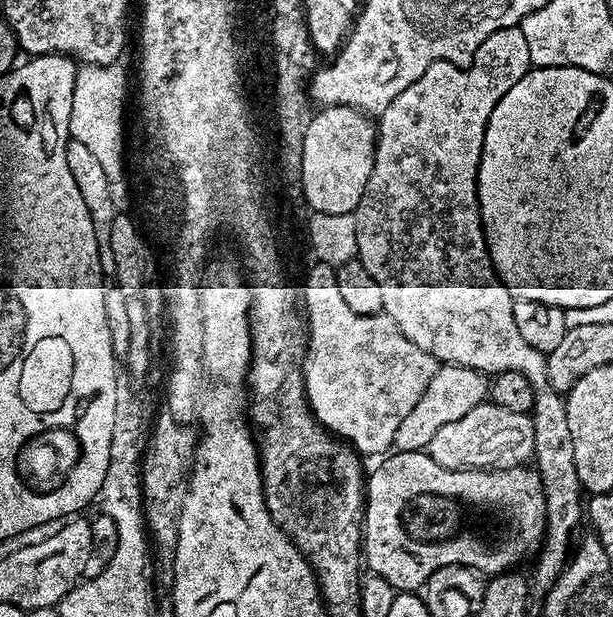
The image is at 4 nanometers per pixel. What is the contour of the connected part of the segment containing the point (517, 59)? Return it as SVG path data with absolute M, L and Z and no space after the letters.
M518 27L494 31L494 35L486 38L478 47L474 60L467 67L455 65L453 61L435 61L430 63L430 67L426 67L426 71L420 78L414 83L410 83L410 87L406 87L406 91L402 91L402 95L398 95L398 99L394 99L390 103L390 107L386 107L386 111L379 114L374 167L370 171L370 179L362 191L362 199L358 203L354 216L356 218L356 226L358 227L358 247L356 248L358 258L365 265L366 271L373 276L375 283L378 283L379 290L382 291L383 312L387 313L390 319L394 319L394 323L402 331L402 335L406 335L406 339L410 339L410 343L414 343L414 347L422 347L422 351L426 351L432 357L435 357L437 362L446 365L461 365L464 368L472 369L476 366L476 357L496 357L496 365L500 365L500 373L517 373L530 383L534 394L534 420L536 422L534 451L531 456L536 460L534 468L540 474L541 483L544 484L546 519L548 520L542 546L543 552L539 554L539 557L541 556L540 562L536 565L536 581L534 577L534 585L535 588L537 585L540 591L544 591L564 570L564 566L570 556L570 550L574 545L572 532L579 527L580 520L583 522L586 517L586 501L583 496L580 498L582 486L578 479L578 467L574 467L574 438L570 435L570 422L566 420L565 398L550 383L547 356L534 351L534 347L530 347L530 343L525 343L522 335L518 332L518 327L514 324L514 307L512 306L514 294L501 281L498 274L496 274L496 268L492 265L492 257L488 254L488 243L484 239L484 226L480 224L480 204L478 203L478 191L476 190L480 156L482 155L484 136L486 135L486 127L488 126L490 115L494 111L494 107L502 99L502 95L506 95L506 91L510 91L510 87L514 87L514 83L518 83L518 79L525 77L531 68L533 66L530 63L530 47L526 44L526 35L522 35L522 31Z

